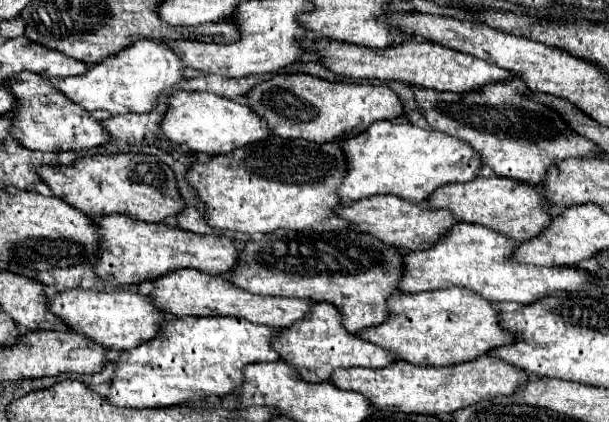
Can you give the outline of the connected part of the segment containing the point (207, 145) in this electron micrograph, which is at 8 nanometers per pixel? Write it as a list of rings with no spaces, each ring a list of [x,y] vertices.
[[[175,92],[169,98],[169,110],[161,122],[161,130],[177,146],[209,154],[227,154],[271,136],[267,120],[259,118],[247,104],[209,92]]]

